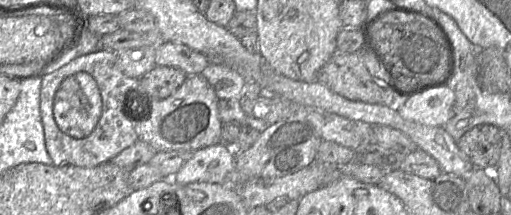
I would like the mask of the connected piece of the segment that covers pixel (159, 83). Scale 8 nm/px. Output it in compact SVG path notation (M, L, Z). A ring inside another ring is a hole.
M156 66L139 79L139 90L150 98L164 99L172 95L187 77L178 68Z

